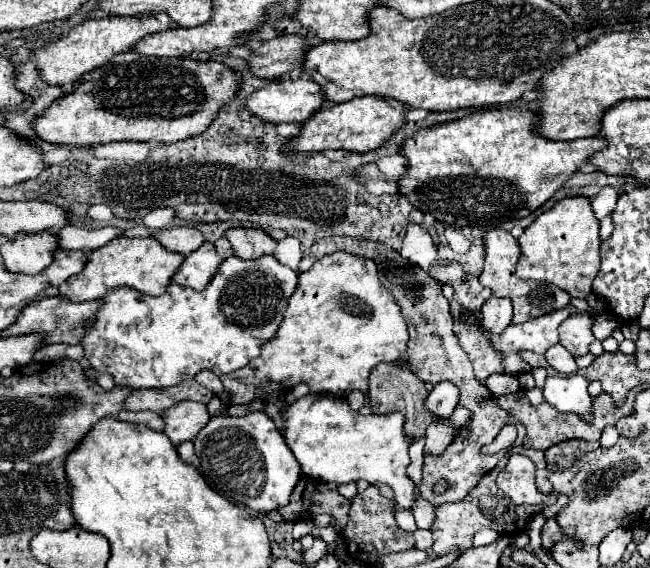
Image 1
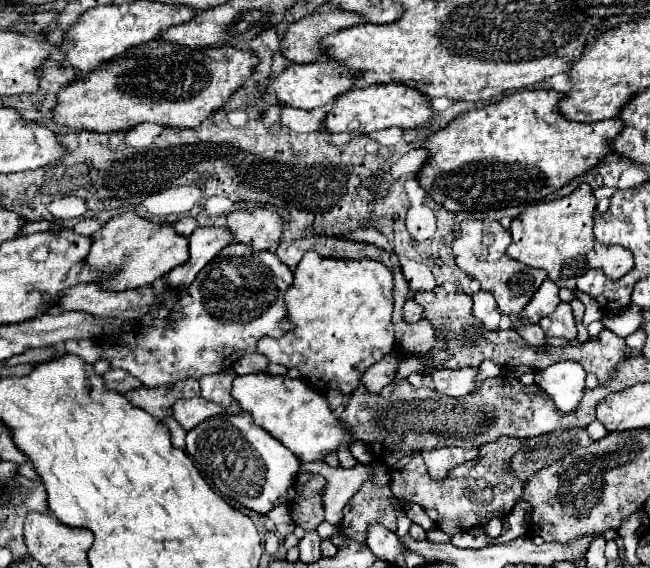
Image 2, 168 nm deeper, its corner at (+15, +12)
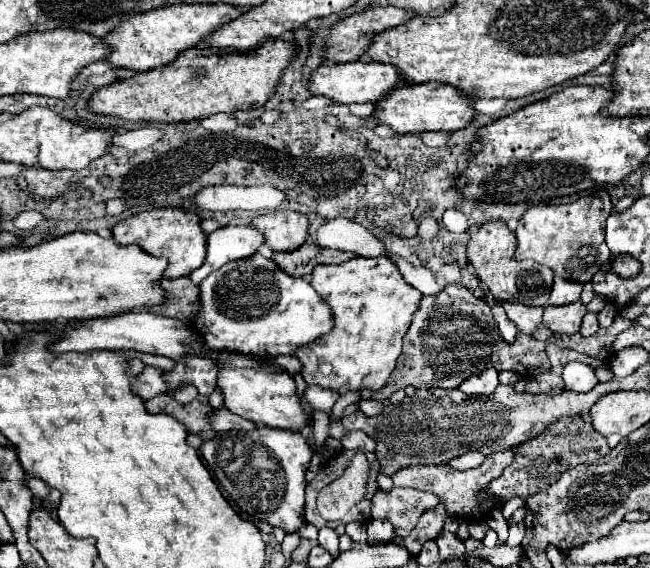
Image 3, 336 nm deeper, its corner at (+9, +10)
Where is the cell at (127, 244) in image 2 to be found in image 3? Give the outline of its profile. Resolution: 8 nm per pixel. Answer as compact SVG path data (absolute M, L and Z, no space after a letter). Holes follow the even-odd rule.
M158 208L150 212L134 214L112 228L112 238L118 244L136 244L146 250L146 254L164 256L168 260L166 278L188 276L192 270L200 268L206 256L206 234L200 230L200 218L192 212L176 208Z

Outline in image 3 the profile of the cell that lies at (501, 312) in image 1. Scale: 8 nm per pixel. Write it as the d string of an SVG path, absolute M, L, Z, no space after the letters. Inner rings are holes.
M496 302L496 304L492 306L492 314L494 314L494 320L496 320L498 328L500 328L502 338L504 338L506 342L512 342L514 336L518 334L518 328L514 326L514 322L508 320L508 316L506 316L506 312L504 312L504 308L502 308L500 302Z

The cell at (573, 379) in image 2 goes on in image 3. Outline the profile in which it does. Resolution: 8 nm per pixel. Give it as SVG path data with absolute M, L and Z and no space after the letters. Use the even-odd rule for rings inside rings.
M582 362L566 364L564 372L562 372L562 380L566 384L566 390L570 390L570 392L588 392L598 384L594 370Z

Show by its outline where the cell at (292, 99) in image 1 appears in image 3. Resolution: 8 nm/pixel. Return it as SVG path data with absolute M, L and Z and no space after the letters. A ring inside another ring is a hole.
M346 62L346 64L322 64L318 66L310 80L308 90L314 96L324 96L334 104L354 104L354 102L374 102L386 96L392 88L402 84L400 72L390 64L376 64L376 62Z

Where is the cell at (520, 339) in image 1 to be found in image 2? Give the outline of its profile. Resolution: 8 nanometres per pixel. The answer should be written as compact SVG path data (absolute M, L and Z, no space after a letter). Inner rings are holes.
M544 280L544 284L540 286L540 290L536 292L536 296L530 300L528 308L524 308L522 318L528 322L538 322L542 316L550 314L558 304L560 304L560 296L558 296L558 286L552 284L552 280Z

